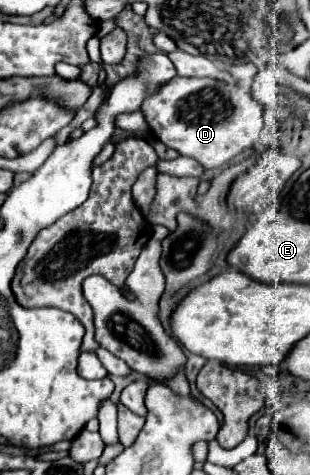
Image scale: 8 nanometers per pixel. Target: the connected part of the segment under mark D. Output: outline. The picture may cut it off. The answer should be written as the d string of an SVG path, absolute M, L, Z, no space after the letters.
M172 78L162 90L142 104L142 114L152 134L182 156L198 160L204 168L220 168L234 156L252 148L264 126L264 106L236 84L214 78Z

